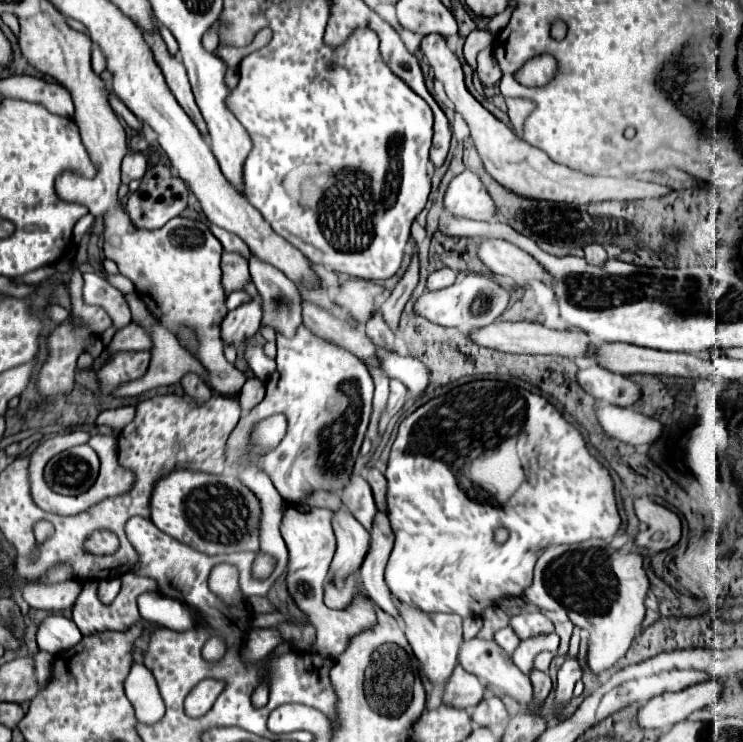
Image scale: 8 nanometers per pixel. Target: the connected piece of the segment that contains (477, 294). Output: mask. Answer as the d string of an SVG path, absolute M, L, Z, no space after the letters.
M465 274L459 276L457 282L449 288L437 290L437 292L423 292L415 304L413 310L417 316L439 324L439 326L453 326L461 330L473 330L475 326L487 326L491 324L503 310L507 308L509 294L499 284L495 284L489 276L481 274Z

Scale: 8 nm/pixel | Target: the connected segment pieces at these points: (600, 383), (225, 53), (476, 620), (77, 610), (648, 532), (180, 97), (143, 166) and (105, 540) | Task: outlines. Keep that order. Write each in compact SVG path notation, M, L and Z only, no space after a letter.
M589 364L581 368L577 372L577 380L587 394L613 406L625 408L641 400L641 388L633 380L621 374L613 374L597 364Z
M219 46L217 50L215 50L215 54L221 58L221 60L225 60L225 64L227 64L227 68L235 68L237 70L237 66L239 66L239 60L245 56L245 54L249 54L251 52L251 48L227 48L227 46Z
M479 616L463 618L463 640L469 640L469 638L477 636L479 630L481 630L481 618Z
M127 572L121 576L121 592L115 598L115 602L111 606L101 606L99 598L97 598L98 585L97 580L87 580L73 606L73 620L83 634L95 634L95 632L105 632L105 630L127 630L141 618L139 610L137 610L137 596L143 592L149 592L149 590L157 590L155 580L151 580L147 576L139 576L135 572Z
M637 498L635 512L645 532L639 532L637 546L651 552L663 552L675 546L681 538L681 520L675 512L655 504L651 498Z
M143 34L145 36L145 42L151 46L153 50L153 56L155 56L155 62L159 64L159 68L163 70L163 76L173 92L173 96L177 98L177 102L181 104L181 108L185 110L185 114L193 120L193 124L197 126L197 130L207 136L207 124L195 104L195 98L193 98L193 92L191 92L191 86L189 86L189 80L187 80L187 72L185 72L185 66L167 52L167 46L163 42L161 36L155 34Z
M129 152L123 158L123 166L121 166L121 178L125 184L129 184L131 180L141 180L143 174L147 172L147 160L143 154L139 152Z
M99 530L87 538L85 548L91 554L115 554L119 548L119 538L111 530Z

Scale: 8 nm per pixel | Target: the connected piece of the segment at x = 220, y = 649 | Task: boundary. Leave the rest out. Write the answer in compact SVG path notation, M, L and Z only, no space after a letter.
M211 636L209 642L203 646L203 658L205 660L219 660L225 656L225 652L227 652L227 644L219 636L215 636L215 638Z

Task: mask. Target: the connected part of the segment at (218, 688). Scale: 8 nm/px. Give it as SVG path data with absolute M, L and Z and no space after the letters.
M203 680L199 682L191 694L185 700L185 712L191 718L199 718L203 714L207 714L213 706L213 702L217 700L217 696L223 692L225 682L221 680Z

